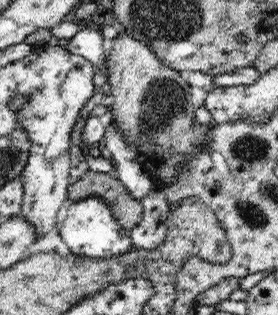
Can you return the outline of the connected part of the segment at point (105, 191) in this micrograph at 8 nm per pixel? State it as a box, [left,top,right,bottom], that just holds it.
[67,170,142,234]

